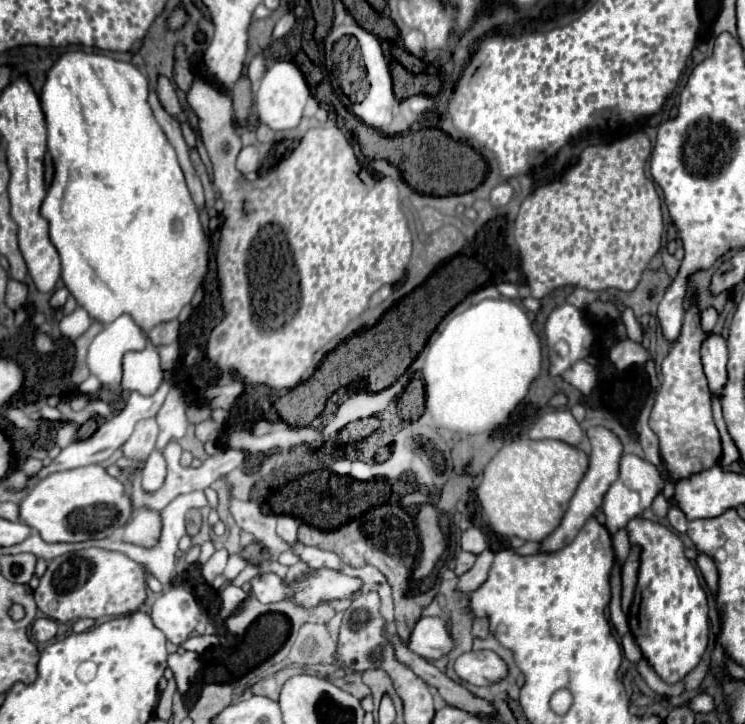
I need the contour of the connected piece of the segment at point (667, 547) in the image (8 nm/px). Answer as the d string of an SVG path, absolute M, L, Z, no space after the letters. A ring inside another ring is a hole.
M645 518L629 520L625 530L631 546L641 548L635 590L639 596L639 628L635 630L635 642L657 676L667 684L675 684L699 664L707 648L707 596L695 568L685 558L685 544L677 534L663 524ZM671 608L675 608L675 612L671 612Z

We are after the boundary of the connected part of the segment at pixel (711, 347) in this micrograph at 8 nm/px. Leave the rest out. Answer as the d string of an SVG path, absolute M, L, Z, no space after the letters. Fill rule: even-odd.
M709 334L701 346L701 360L711 392L719 394L727 382L727 344L721 334Z

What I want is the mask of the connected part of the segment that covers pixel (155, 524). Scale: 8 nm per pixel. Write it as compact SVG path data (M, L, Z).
M139 510L133 516L133 520L127 524L125 540L133 544L141 544L141 546L153 546L159 538L159 528L161 528L159 512Z

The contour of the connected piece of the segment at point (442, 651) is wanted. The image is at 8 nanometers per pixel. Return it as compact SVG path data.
M425 616L417 622L409 640L409 648L425 660L439 660L453 650L453 636L445 620Z

